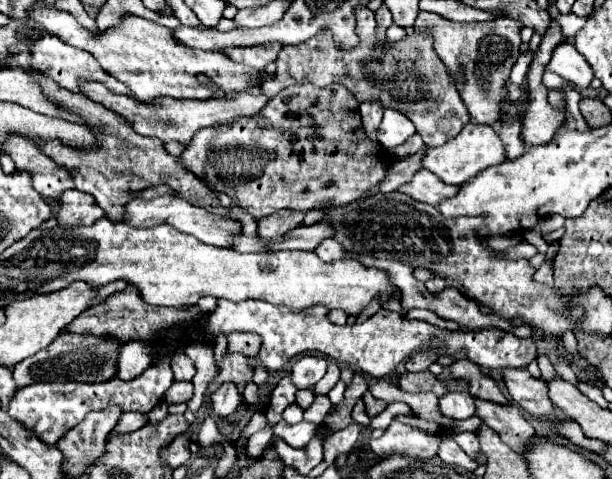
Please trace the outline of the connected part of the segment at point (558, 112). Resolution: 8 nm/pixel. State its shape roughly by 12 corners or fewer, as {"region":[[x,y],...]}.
{"region":[[551,21],[527,71],[529,99],[523,109],[525,145],[545,145],[565,121],[547,101],[541,83],[553,49],[565,43]]}

